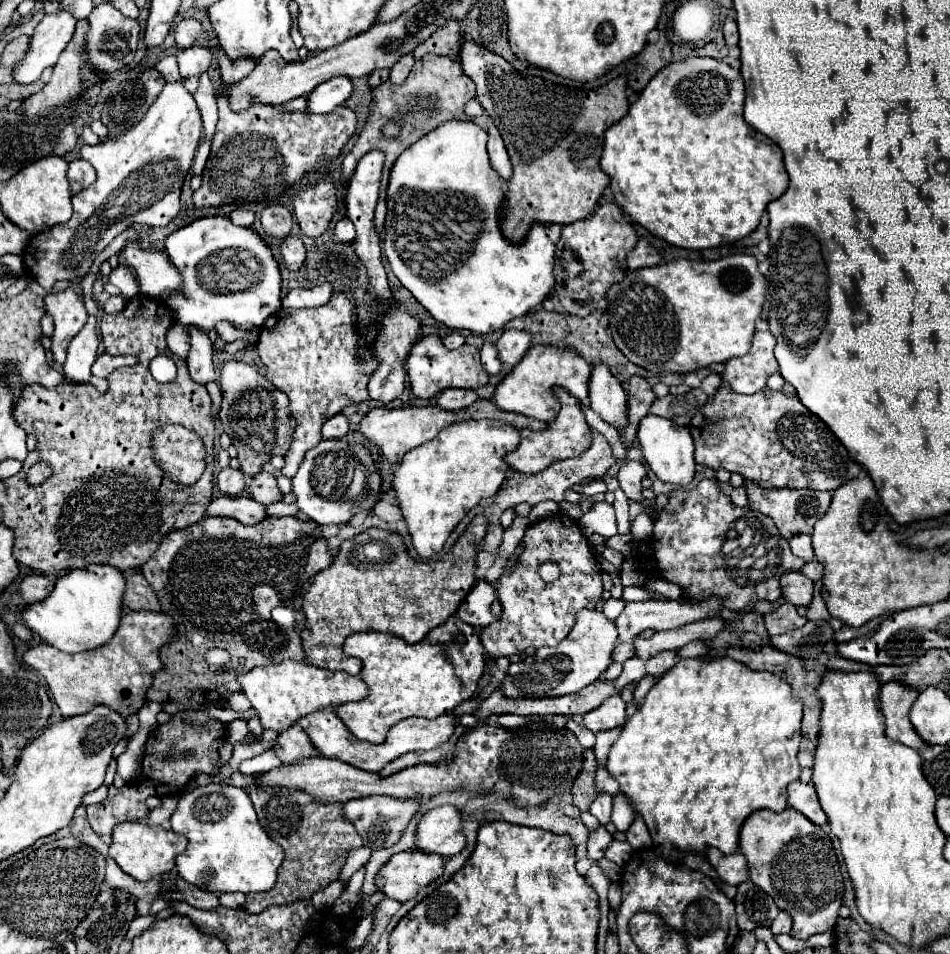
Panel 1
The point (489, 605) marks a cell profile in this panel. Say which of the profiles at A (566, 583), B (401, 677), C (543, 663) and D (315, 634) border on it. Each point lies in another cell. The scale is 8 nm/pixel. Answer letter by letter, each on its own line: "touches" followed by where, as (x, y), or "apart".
A: touches (500, 608)
B: touches (465, 622)
C: apart
D: touches (465, 595)

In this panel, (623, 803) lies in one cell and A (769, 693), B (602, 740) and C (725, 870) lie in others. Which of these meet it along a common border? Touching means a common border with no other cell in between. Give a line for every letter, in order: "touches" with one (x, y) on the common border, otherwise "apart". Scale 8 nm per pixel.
A: touches (631, 802)
B: apart
C: apart

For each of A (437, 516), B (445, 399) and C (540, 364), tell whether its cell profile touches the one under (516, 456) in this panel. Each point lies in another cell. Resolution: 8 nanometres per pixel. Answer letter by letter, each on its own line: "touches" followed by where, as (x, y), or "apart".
A: touches (512, 450)
B: apart
C: touches (559, 401)

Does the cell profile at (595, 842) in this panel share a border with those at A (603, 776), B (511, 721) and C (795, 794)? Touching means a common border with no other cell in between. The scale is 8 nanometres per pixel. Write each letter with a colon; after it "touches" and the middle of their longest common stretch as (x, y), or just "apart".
A: apart
B: apart
C: apart

